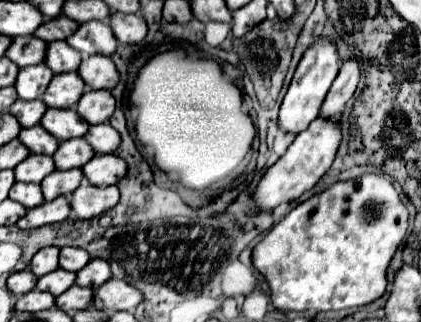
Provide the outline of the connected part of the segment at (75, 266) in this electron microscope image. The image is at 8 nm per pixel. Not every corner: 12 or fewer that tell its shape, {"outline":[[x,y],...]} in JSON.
{"outline":[[59,248],[59,266],[69,272],[89,262],[83,248]]}

